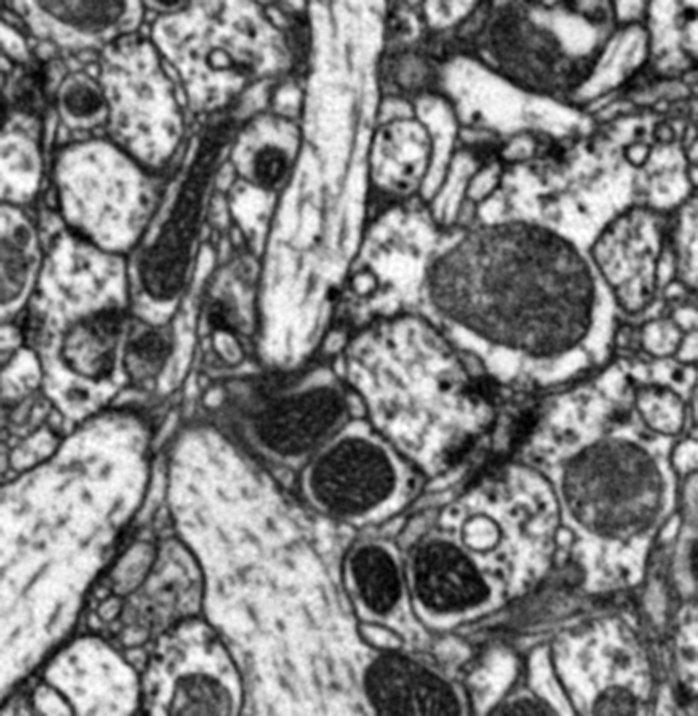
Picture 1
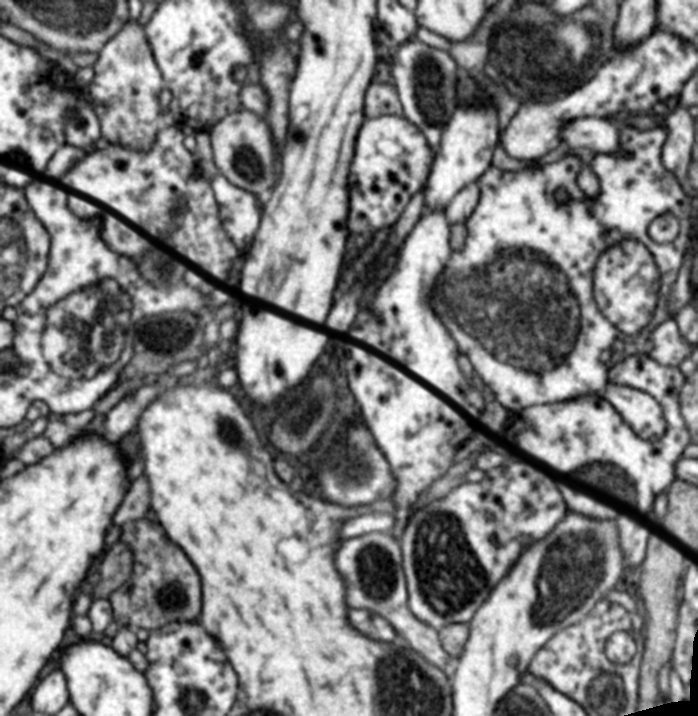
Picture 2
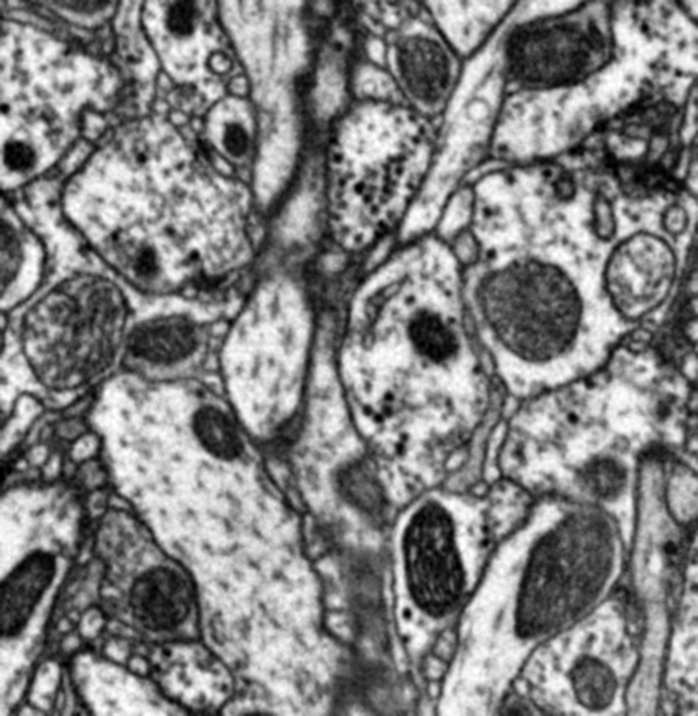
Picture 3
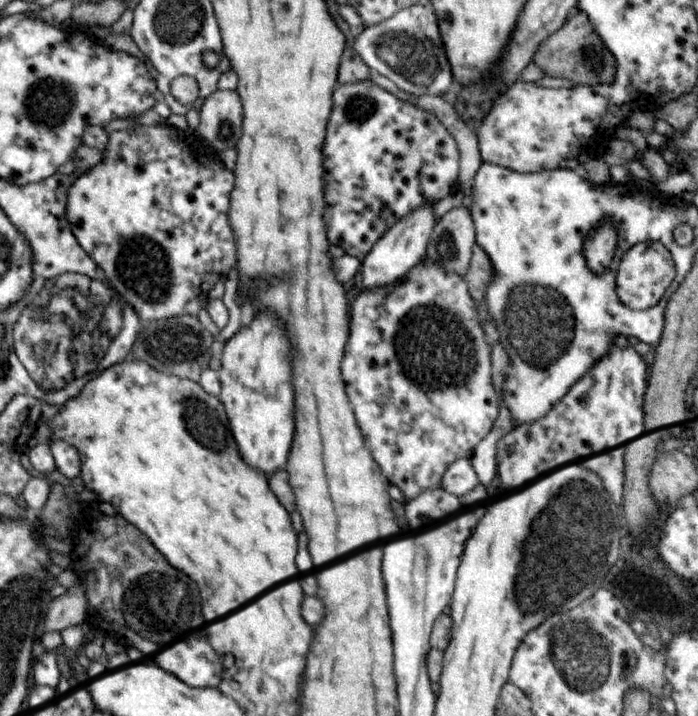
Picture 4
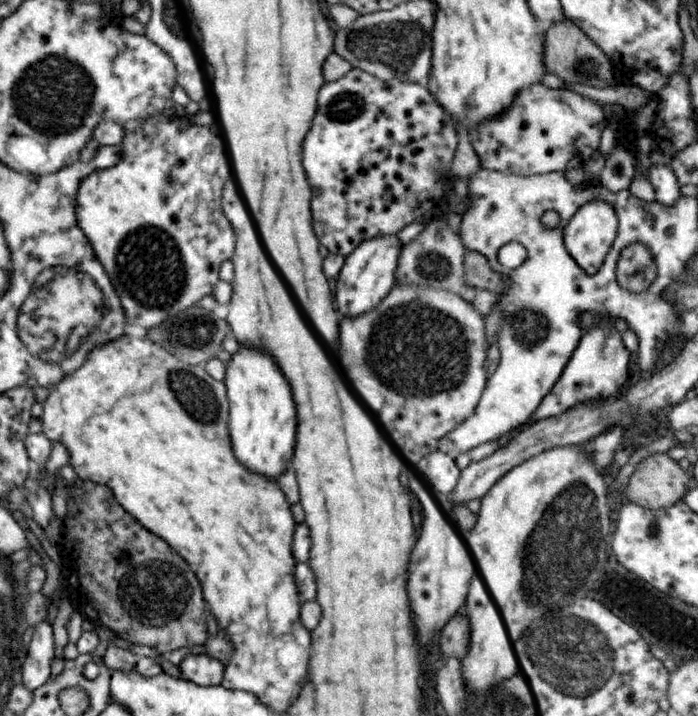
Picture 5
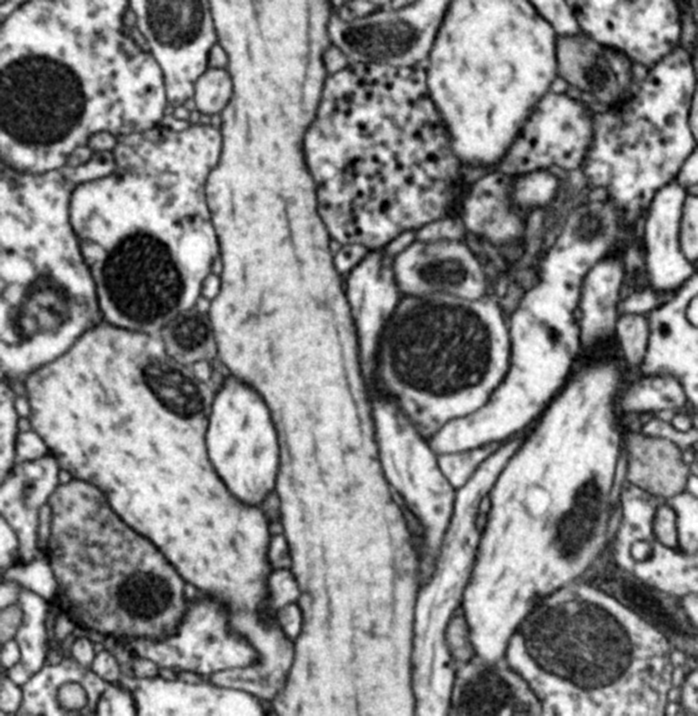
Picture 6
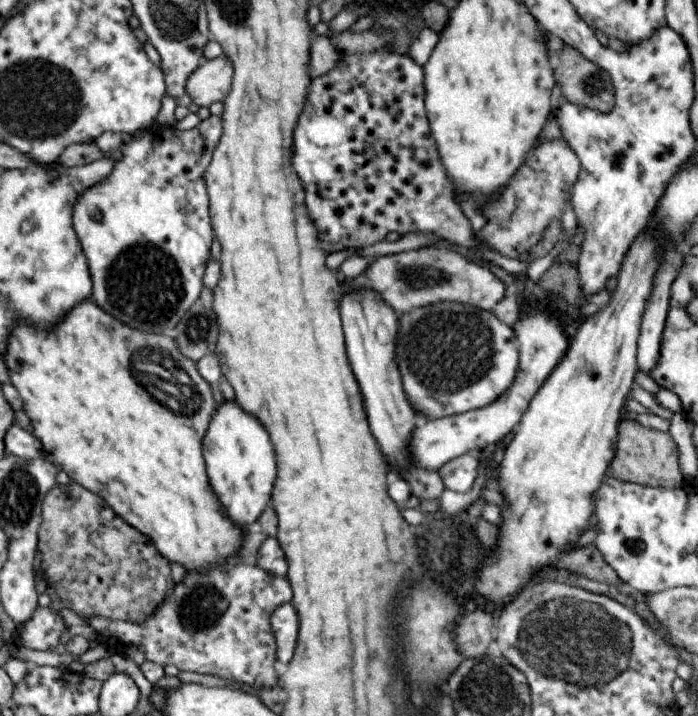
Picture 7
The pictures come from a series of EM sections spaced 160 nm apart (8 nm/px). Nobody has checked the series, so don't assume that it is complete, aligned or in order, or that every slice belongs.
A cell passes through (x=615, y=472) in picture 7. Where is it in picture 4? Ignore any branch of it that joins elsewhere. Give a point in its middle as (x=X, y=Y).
(x=673, y=477)

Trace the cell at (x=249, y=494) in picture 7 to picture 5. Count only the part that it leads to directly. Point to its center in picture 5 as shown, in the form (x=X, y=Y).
(x=262, y=413)

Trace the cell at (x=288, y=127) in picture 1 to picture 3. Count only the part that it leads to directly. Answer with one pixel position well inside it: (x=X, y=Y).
(x=230, y=128)

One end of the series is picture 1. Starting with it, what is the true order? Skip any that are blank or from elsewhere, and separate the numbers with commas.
1, 2, 3, 4, 5, 6, 7

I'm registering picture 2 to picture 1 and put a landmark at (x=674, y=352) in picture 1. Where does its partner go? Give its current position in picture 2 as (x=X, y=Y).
(x=666, y=365)

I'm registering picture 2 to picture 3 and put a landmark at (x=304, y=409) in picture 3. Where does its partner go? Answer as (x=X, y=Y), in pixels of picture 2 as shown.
(x=309, y=401)

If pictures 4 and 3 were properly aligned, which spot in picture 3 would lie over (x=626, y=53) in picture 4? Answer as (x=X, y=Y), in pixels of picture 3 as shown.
(x=623, y=47)

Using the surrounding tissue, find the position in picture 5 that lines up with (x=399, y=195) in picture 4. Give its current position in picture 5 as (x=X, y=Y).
(x=385, y=197)

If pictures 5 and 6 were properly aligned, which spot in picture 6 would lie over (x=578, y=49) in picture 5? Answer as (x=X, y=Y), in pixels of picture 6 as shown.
(x=582, y=47)

